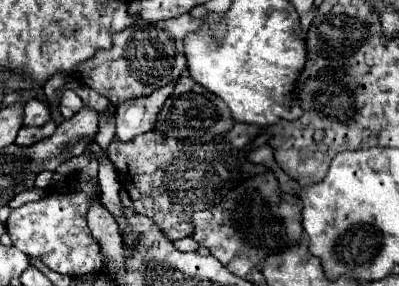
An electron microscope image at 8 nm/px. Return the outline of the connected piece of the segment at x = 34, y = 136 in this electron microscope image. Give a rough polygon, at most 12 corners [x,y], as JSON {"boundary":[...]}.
{"boundary":[[54,119],[42,127],[22,127],[16,143],[22,147],[50,137]]}

